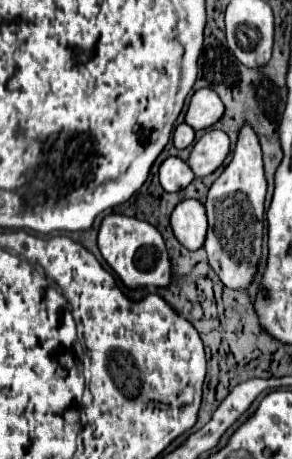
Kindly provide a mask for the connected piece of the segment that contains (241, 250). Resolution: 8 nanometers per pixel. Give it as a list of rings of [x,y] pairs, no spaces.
[[[244,123],[238,133],[232,161],[212,183],[204,203],[208,215],[208,233],[204,249],[208,253],[212,269],[218,273],[226,287],[246,287],[256,271],[264,237],[264,197],[266,179],[260,143],[258,137],[254,137],[254,129],[250,129],[250,125]]]

